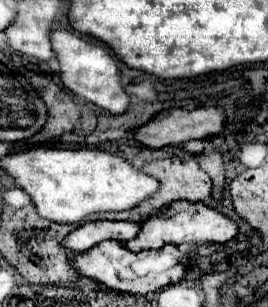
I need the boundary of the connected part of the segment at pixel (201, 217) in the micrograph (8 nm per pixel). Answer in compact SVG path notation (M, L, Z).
M172 202L166 208L158 210L156 214L150 214L148 220L142 222L142 230L136 238L124 242L124 246L130 252L142 252L142 250L158 250L166 244L182 244L182 242L228 242L238 234L238 226L228 220L218 210L208 208L202 202Z

